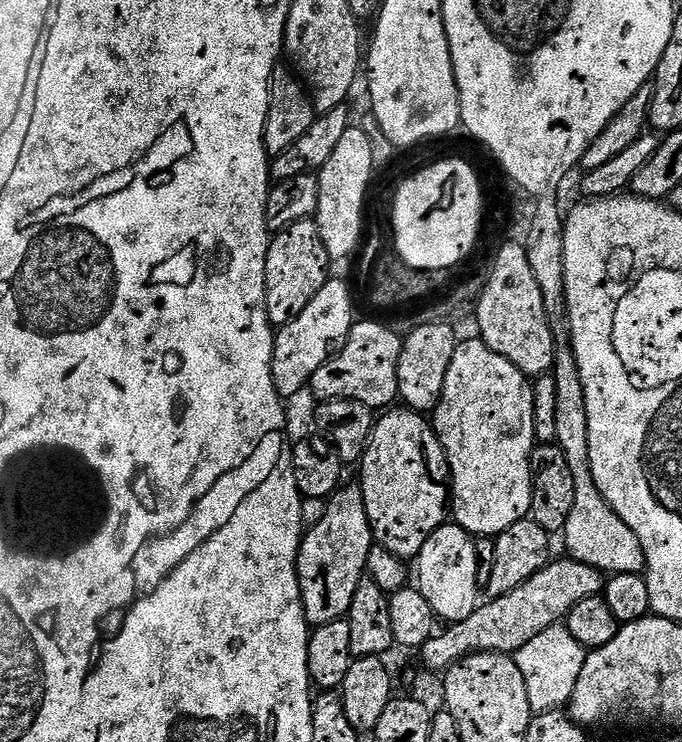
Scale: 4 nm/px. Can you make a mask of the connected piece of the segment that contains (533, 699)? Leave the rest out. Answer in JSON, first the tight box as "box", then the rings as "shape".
{"box":[514,623,585,713],"shape":[[[563,623],[550,625],[514,653],[518,670],[526,682],[526,698],[533,713],[554,712],[571,701],[578,674],[582,674],[585,655],[585,648],[572,637]]]}

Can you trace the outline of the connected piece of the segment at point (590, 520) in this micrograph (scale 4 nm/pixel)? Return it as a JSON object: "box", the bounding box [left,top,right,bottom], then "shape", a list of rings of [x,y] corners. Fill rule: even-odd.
{"box":[550,342,645,576],"shape":[[[560,342],[556,345],[556,363],[552,366],[550,378],[557,386],[557,427],[556,444],[570,466],[574,478],[574,510],[562,533],[567,555],[586,566],[596,568],[601,574],[630,574],[635,576],[645,571],[644,551],[630,526],[618,518],[598,490],[592,471],[588,465],[588,419],[586,418],[586,394],[578,370],[578,362],[572,353],[571,343]]]}

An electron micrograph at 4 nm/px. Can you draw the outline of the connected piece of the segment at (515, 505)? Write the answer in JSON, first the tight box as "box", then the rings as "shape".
{"box":[434,338,537,538],"shape":[[[473,338],[473,340],[466,341],[465,344],[464,341],[457,343],[454,358],[450,358],[450,370],[446,370],[446,382],[442,386],[440,402],[434,409],[434,417],[436,416],[434,431],[437,440],[440,442],[440,447],[444,449],[446,468],[450,473],[451,519],[473,538],[481,538],[480,536],[495,538],[500,536],[510,526],[520,523],[532,511],[532,449],[537,447],[534,432],[534,400],[533,389],[526,377],[513,364],[506,362],[506,358],[494,354],[494,350],[487,348],[483,340]]]}

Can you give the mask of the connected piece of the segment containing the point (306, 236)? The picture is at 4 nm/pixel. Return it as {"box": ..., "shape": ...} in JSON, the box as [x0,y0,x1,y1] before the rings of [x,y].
{"box":[264,219,330,326],"shape":[[[315,219],[297,220],[296,223],[285,228],[283,232],[277,232],[271,237],[266,258],[266,274],[264,275],[264,306],[268,309],[268,322],[273,326],[283,326],[290,323],[322,290],[322,286],[328,283],[330,273],[324,269],[326,265],[326,253],[324,243],[320,240],[320,231],[316,229]]]}

